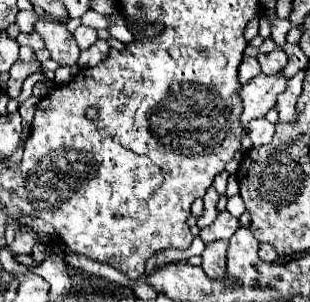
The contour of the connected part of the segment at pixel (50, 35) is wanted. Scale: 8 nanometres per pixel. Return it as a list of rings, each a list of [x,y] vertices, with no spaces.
[[[36,22],[36,32],[44,38],[46,48],[54,62],[60,66],[74,66],[80,56],[80,48],[74,40],[74,36],[68,32],[66,24],[62,22]]]

